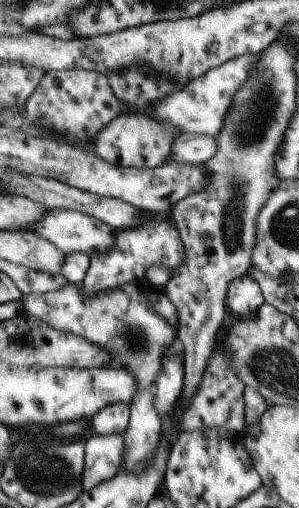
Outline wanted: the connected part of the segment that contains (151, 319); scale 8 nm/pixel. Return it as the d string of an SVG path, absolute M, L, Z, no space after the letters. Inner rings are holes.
M132 280L131 283L121 285L121 289L107 289L105 293L85 297L79 293L77 284L67 283L55 291L22 294L20 300L24 313L43 321L51 329L73 333L75 337L89 341L89 345L97 345L119 368L133 377L134 389L128 404L127 428L122 434L125 455L121 459L119 470L127 469L135 474L136 470L143 469L143 465L147 465L151 459L161 433L161 420L153 405L154 380L165 349L176 339L176 327L169 325L155 311L152 288L145 282Z

